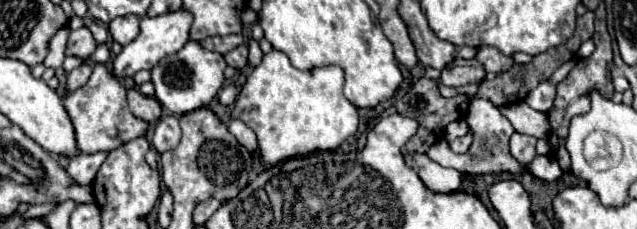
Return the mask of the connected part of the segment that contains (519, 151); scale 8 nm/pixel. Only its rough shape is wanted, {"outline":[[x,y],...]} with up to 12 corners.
{"outline":[[513,133],[511,155],[527,165],[535,153],[535,137]]}

